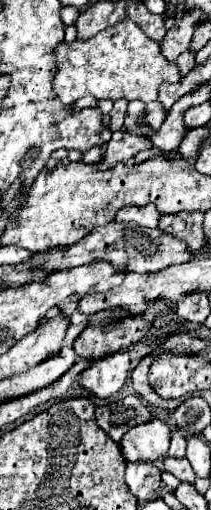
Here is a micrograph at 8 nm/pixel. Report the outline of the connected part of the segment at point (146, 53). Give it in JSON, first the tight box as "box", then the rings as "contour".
{"box":[53,20,181,104],"contour":[[[131,20],[117,22],[89,40],[61,42],[55,46],[53,54],[57,62],[53,90],[63,104],[73,104],[83,96],[95,96],[97,100],[127,98],[147,104],[159,98],[159,86],[163,82],[175,84],[181,80],[177,64],[169,64],[161,56],[159,42],[145,36]]]}

